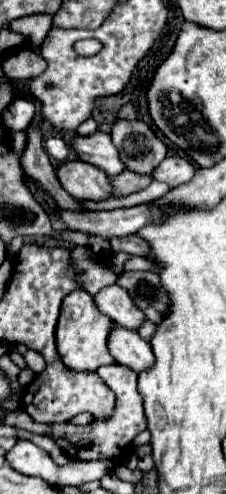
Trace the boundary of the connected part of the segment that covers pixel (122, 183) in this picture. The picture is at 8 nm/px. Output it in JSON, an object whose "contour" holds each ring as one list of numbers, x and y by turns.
{"contour":[[124,170,122,174,110,178,112,198,120,198,120,196,128,196,132,192,138,192,138,190,146,188,150,182,152,182,152,176,138,176,134,172]]}

